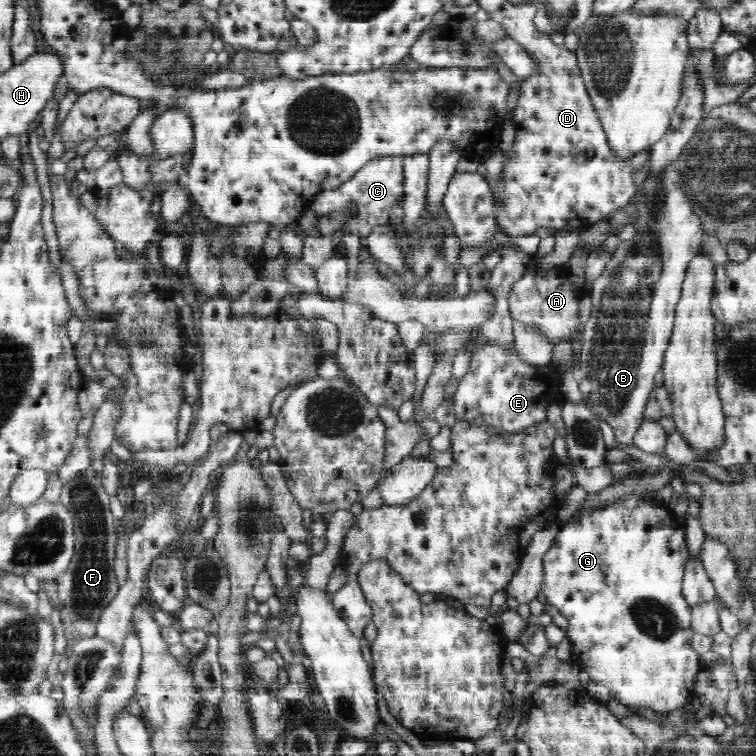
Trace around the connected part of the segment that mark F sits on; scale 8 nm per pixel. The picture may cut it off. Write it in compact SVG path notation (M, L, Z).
M91 467L68 481L62 487L59 499L72 515L76 535L72 562L64 570L64 574L55 580L61 602L60 619L68 641L67 647L74 648L82 640L96 635L97 622L102 611L118 592L119 584L113 569L118 519L110 511L109 495L102 487L101 475Z

